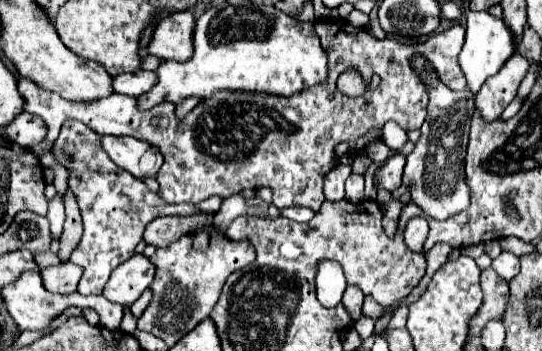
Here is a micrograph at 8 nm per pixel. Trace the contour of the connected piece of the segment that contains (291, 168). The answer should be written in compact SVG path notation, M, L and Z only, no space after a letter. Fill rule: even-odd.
M318 20L316 32L328 52L330 76L322 86L308 88L290 98L260 92L216 92L208 100L202 100L180 122L174 118L176 105L171 102L158 104L148 112L136 108L136 96L124 94L112 94L92 104L80 104L64 100L54 92L46 92L28 78L20 78L18 90L26 100L24 110L40 116L48 124L46 142L32 148L32 152L42 156L50 148L50 142L56 140L62 122L74 118L98 134L134 136L160 146L164 152L164 164L156 174L156 180L158 184L162 180L158 194L162 200L168 200L168 204L196 204L208 196L228 198L244 188L258 190L270 186L274 190L274 206L281 209L294 204L318 212L324 202L322 180L336 166L336 144L356 142L370 130L384 128L388 120L394 120L404 130L420 130L424 124L428 94L420 78L408 68L412 54L424 54L432 66L436 66L440 80L450 90L466 88L464 72L460 72L458 64L466 30L462 24L452 24L446 30L434 32L420 44L400 44L388 38L378 40L364 32L364 28L356 28L346 20ZM348 66L358 68L366 80L370 80L372 74L378 74L382 78L380 86L360 98L342 96L336 90L336 81L338 74Z

